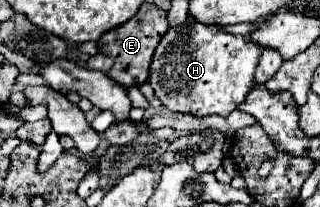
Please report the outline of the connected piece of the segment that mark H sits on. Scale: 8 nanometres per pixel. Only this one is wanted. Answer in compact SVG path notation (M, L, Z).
M189 16L187 24L171 26L161 38L151 60L147 82L161 104L171 112L193 114L197 118L211 114L227 116L253 88L253 72L261 50L263 48L247 36L223 32L217 24L203 24Z

